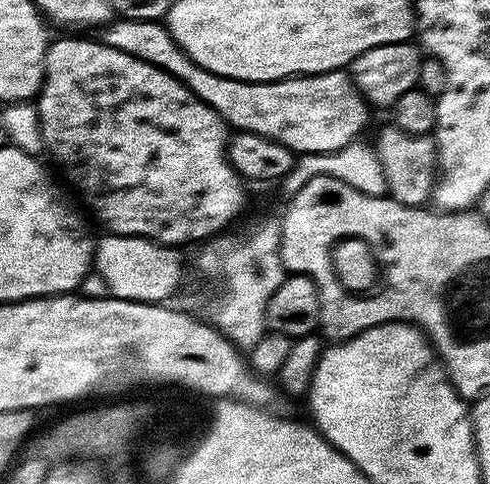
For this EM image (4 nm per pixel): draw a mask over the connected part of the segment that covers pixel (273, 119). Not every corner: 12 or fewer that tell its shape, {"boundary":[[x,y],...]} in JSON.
{"boundary":[[162,21],[98,41],[169,72],[228,127],[296,155],[360,137],[369,103],[346,69],[242,82],[201,68]]}

